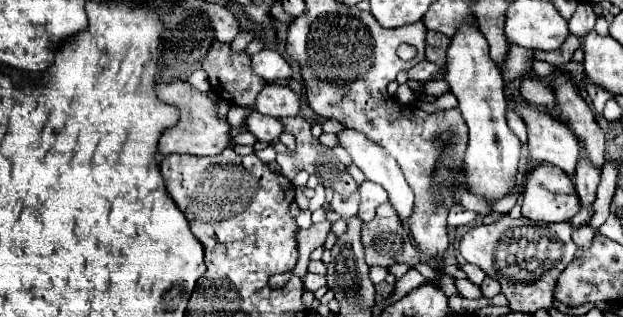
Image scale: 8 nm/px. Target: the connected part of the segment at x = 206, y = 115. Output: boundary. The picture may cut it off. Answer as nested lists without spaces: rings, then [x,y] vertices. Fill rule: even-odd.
[[[172,82],[156,84],[156,94],[162,102],[174,104],[180,110],[180,120],[176,126],[166,128],[160,136],[158,152],[162,154],[192,154],[192,156],[218,156],[224,148],[230,148],[230,126],[226,120],[218,120],[216,104],[208,98],[208,94],[200,94],[190,88],[186,82]]]

